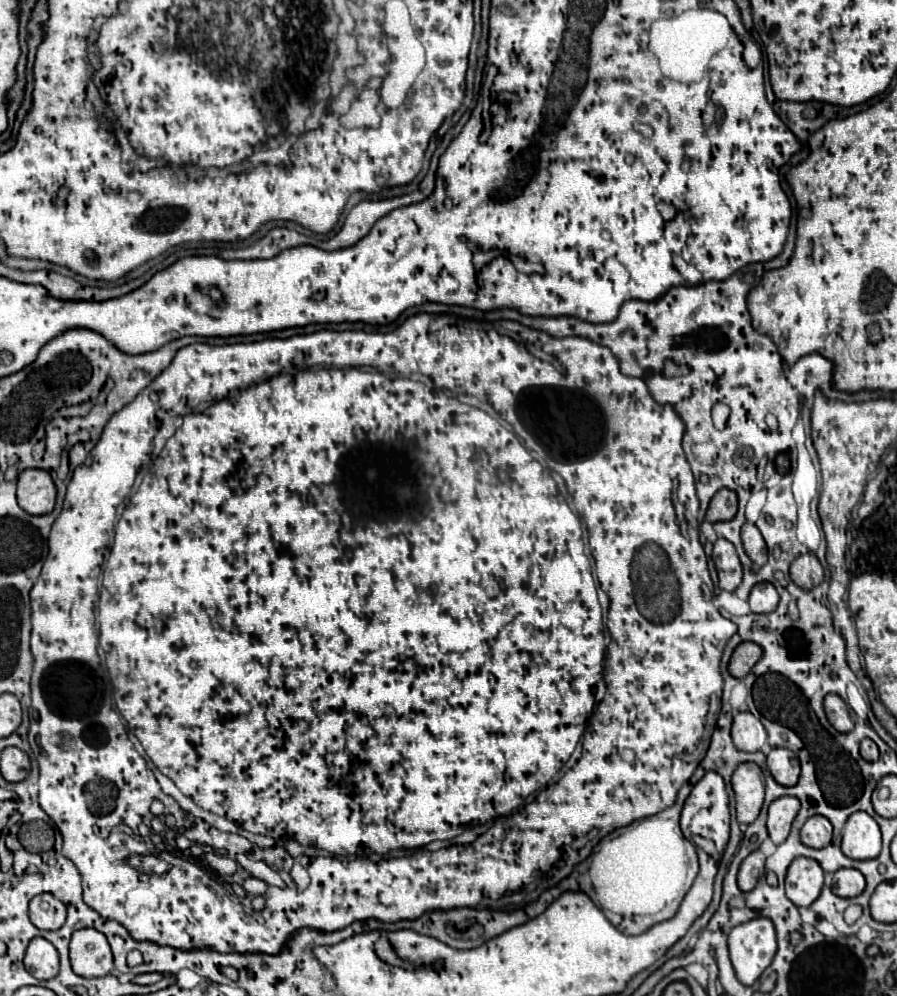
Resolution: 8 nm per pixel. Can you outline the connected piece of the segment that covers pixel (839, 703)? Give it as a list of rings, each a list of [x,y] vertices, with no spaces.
[[[826,696],[824,698],[824,710],[828,716],[828,722],[838,730],[838,732],[850,732],[854,728],[854,722],[850,718],[850,710],[846,702],[840,696]]]

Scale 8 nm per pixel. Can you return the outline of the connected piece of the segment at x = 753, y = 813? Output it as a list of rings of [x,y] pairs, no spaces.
[[[754,762],[740,764],[732,774],[731,785],[736,794],[736,812],[740,824],[752,824],[764,802],[762,770]]]

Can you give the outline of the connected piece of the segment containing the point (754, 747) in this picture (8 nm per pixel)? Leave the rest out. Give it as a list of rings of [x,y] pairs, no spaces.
[[[738,712],[732,722],[732,740],[742,752],[758,752],[766,742],[766,730],[750,712]]]

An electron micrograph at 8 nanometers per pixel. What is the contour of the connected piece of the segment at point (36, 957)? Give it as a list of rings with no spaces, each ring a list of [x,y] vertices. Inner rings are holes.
[[[34,938],[24,956],[26,970],[38,980],[50,980],[58,974],[58,950],[44,938]]]

